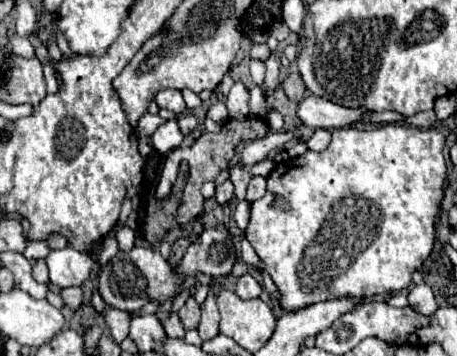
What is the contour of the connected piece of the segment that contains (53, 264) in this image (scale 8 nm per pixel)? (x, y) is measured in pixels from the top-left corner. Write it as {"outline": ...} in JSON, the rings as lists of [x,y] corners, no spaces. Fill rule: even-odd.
{"outline":[[[61,249],[61,251],[51,251],[47,255],[47,265],[49,265],[49,281],[57,287],[73,287],[81,285],[93,267],[93,259],[77,249]]]}

